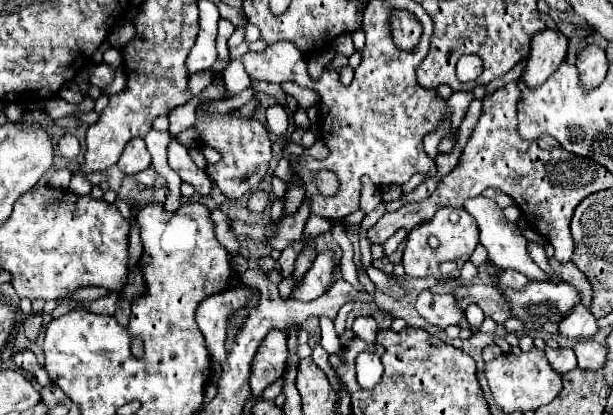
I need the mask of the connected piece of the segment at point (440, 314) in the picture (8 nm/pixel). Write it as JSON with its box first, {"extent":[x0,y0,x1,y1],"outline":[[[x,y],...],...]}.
{"extent":[416,290,466,328],"outline":[[[424,290],[418,294],[416,310],[426,322],[438,328],[444,328],[448,324],[460,324],[462,320],[466,320],[464,310],[456,306],[454,294],[434,294],[430,290]]]}

